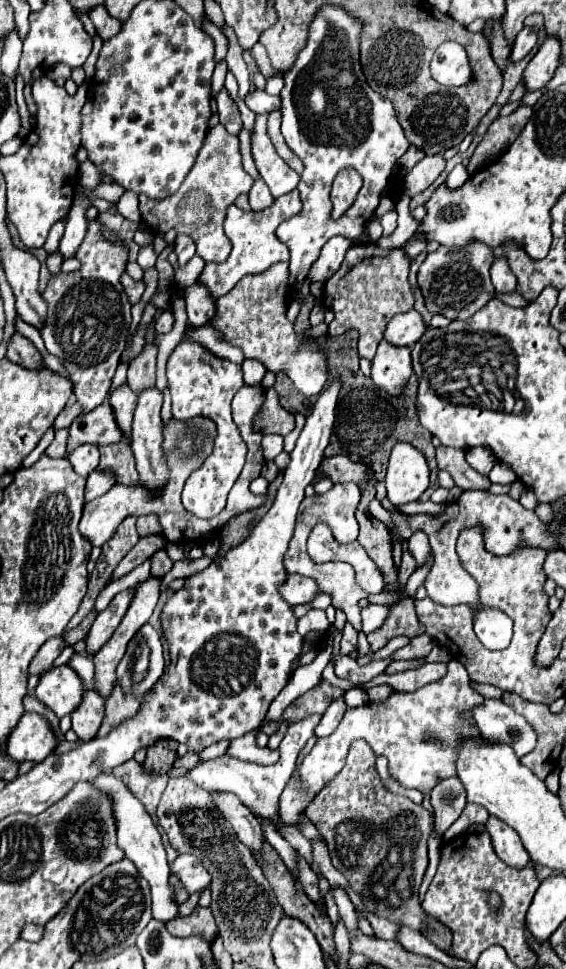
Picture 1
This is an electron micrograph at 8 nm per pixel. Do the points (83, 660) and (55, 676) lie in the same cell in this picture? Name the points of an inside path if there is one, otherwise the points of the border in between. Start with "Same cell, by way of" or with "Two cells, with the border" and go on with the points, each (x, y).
Two cells, with the border (68, 664), (80, 676), (80, 679), (83, 681), (83, 684), (85, 685), (85, 690)

